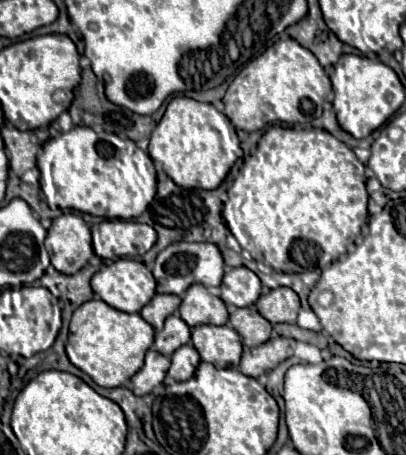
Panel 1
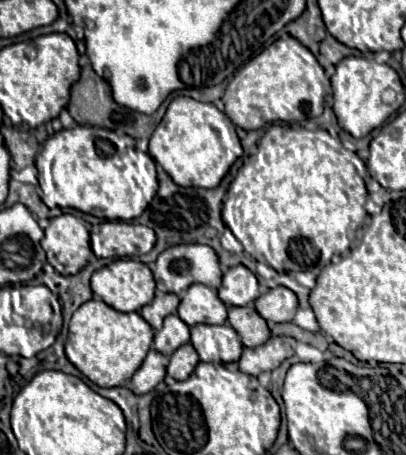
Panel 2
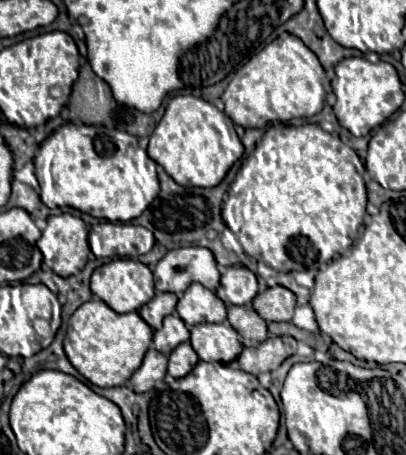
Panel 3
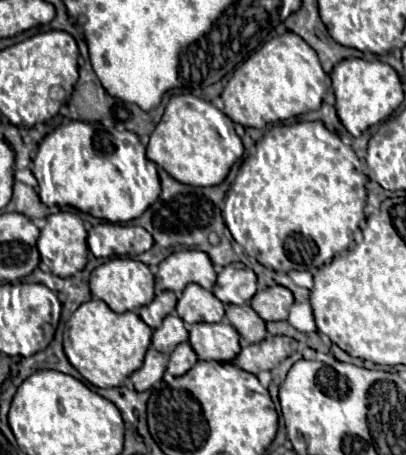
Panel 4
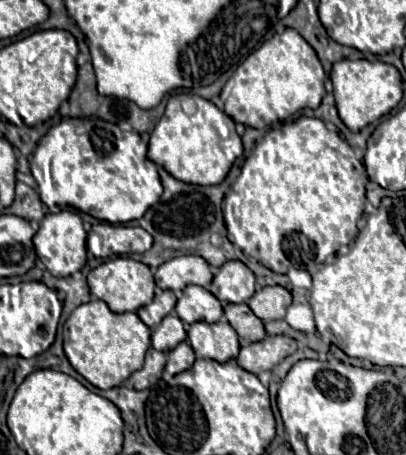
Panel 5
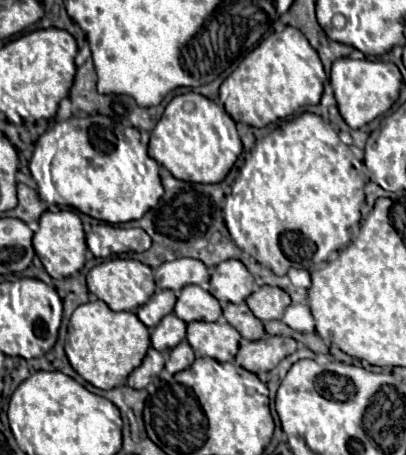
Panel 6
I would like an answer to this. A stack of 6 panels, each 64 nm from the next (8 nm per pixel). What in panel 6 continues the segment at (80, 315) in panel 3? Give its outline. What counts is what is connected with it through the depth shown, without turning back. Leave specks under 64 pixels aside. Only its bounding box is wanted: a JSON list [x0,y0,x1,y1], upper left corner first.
[66,300,150,390]

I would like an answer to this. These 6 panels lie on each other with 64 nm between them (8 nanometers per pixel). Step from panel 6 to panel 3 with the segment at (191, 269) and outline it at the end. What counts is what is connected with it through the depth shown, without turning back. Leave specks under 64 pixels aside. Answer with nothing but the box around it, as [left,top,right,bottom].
[154,246,220,296]

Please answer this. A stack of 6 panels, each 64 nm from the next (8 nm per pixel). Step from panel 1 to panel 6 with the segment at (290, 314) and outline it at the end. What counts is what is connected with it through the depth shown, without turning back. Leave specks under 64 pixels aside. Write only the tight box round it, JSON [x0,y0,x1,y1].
[246,286,290,322]

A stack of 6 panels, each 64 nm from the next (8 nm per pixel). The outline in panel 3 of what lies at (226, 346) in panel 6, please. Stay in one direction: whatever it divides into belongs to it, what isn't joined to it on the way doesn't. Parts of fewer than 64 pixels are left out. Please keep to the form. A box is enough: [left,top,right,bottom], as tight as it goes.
[190,324,242,362]

